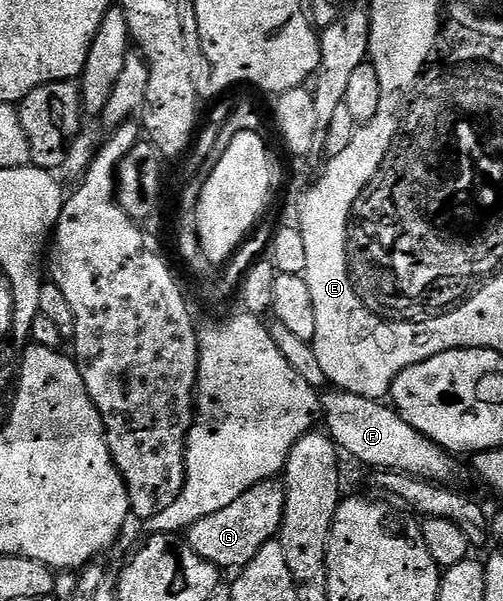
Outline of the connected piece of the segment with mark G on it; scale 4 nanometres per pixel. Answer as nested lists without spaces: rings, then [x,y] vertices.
[[[277,479],[265,480],[262,484],[252,486],[232,506],[224,506],[216,514],[208,518],[200,518],[188,530],[188,543],[200,558],[212,562],[219,570],[234,568],[241,570],[256,554],[260,554],[260,546],[264,546],[269,540],[275,539],[279,528],[282,527],[282,515],[284,514],[285,491],[280,487]]]

